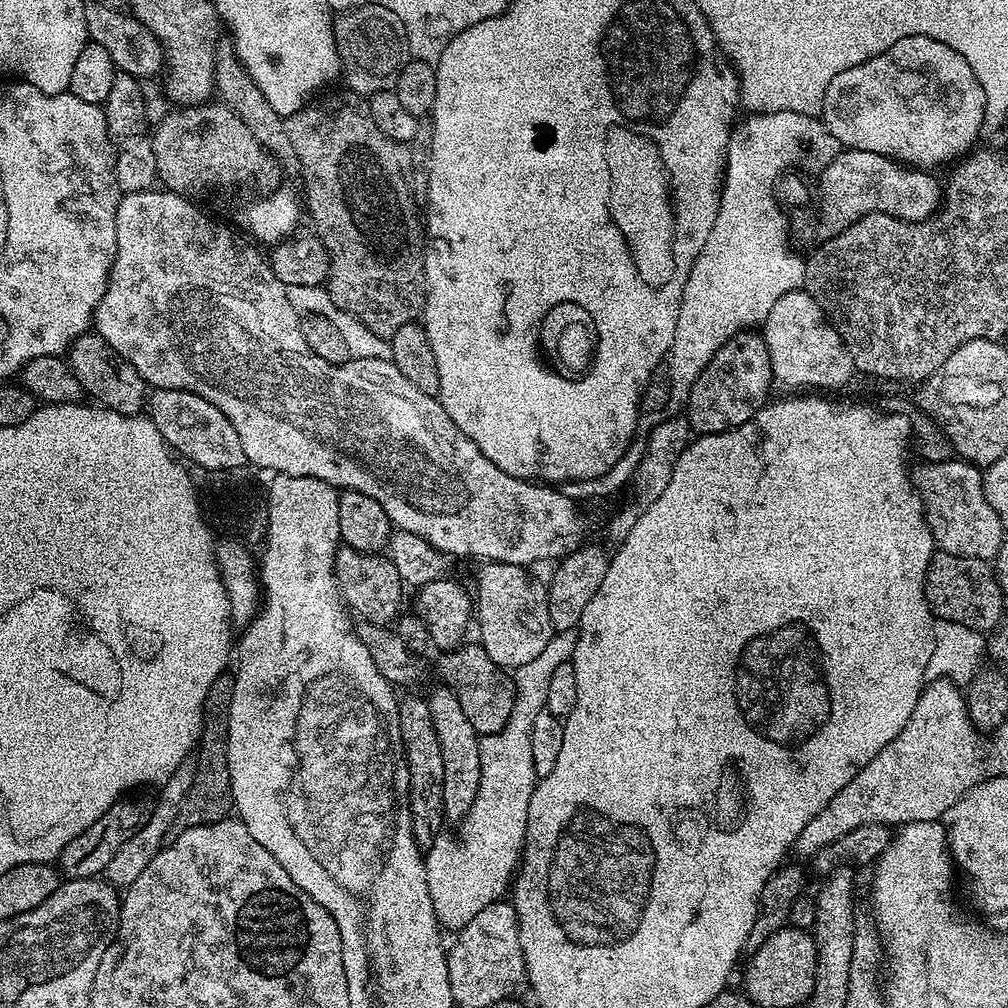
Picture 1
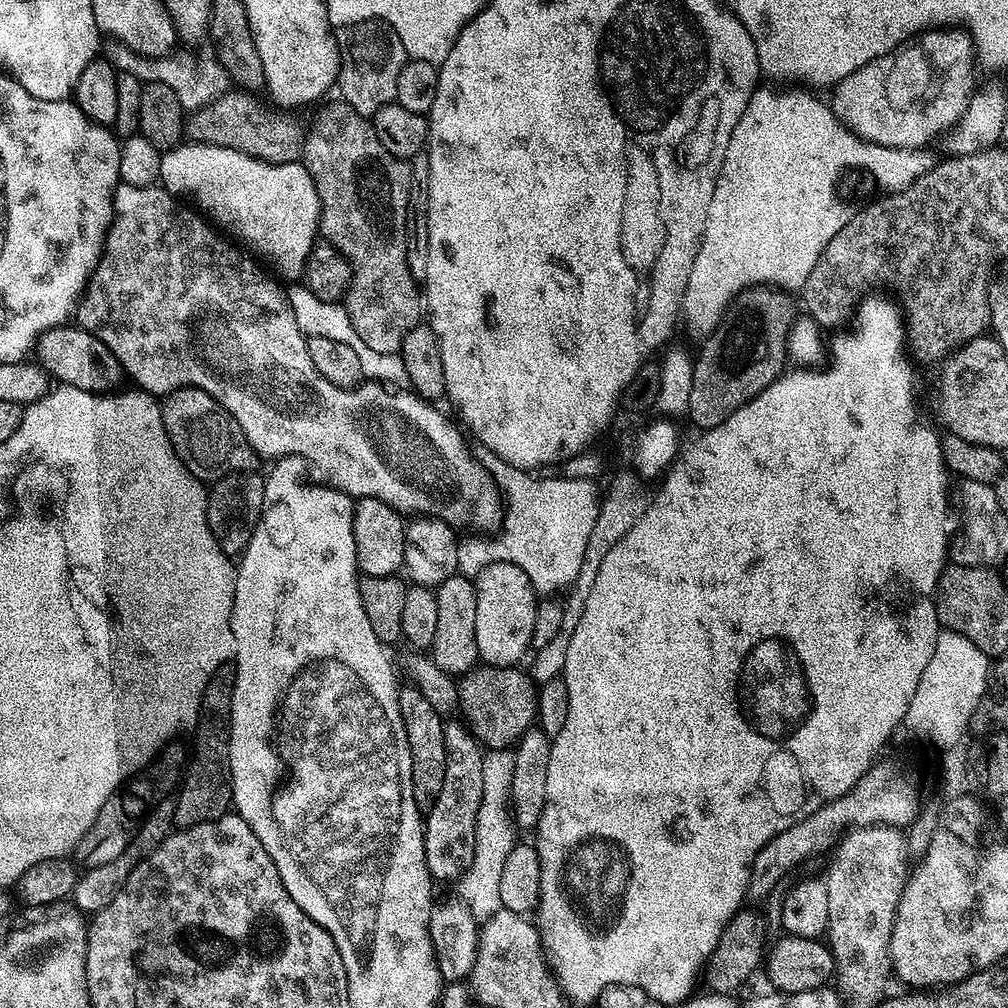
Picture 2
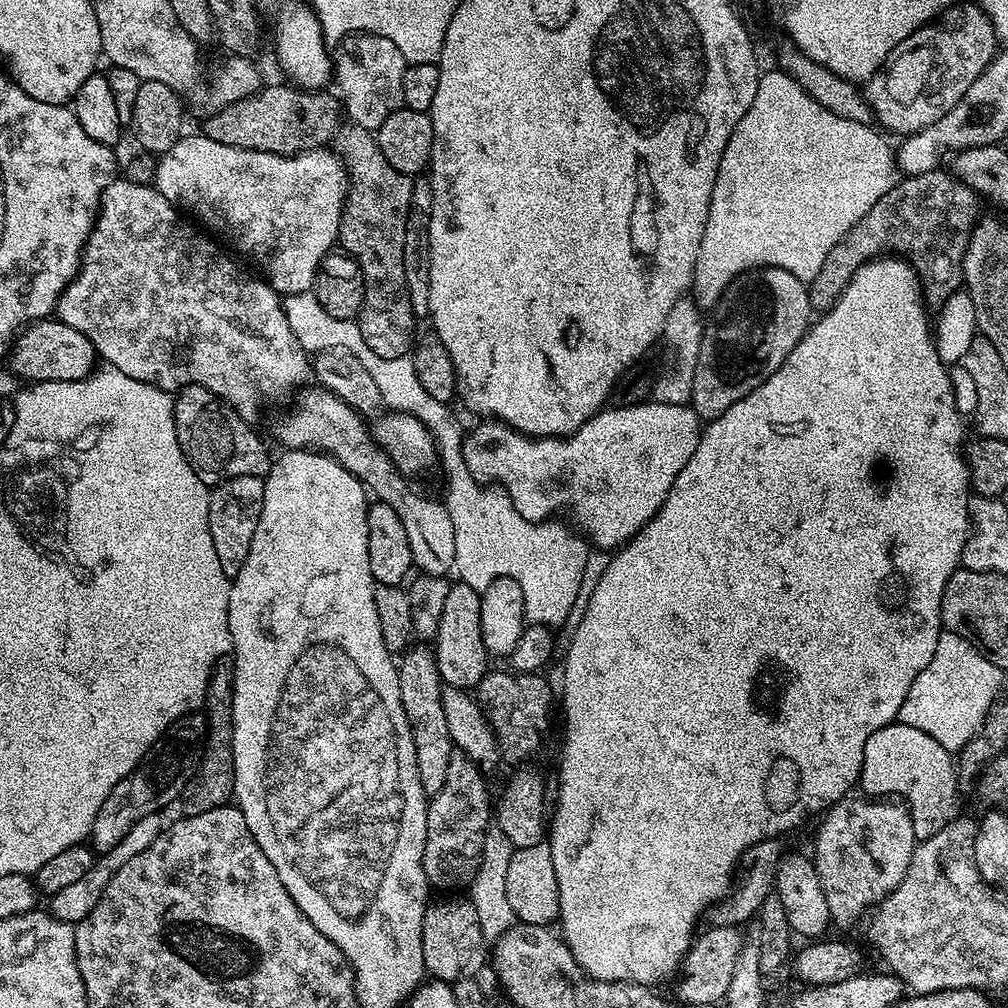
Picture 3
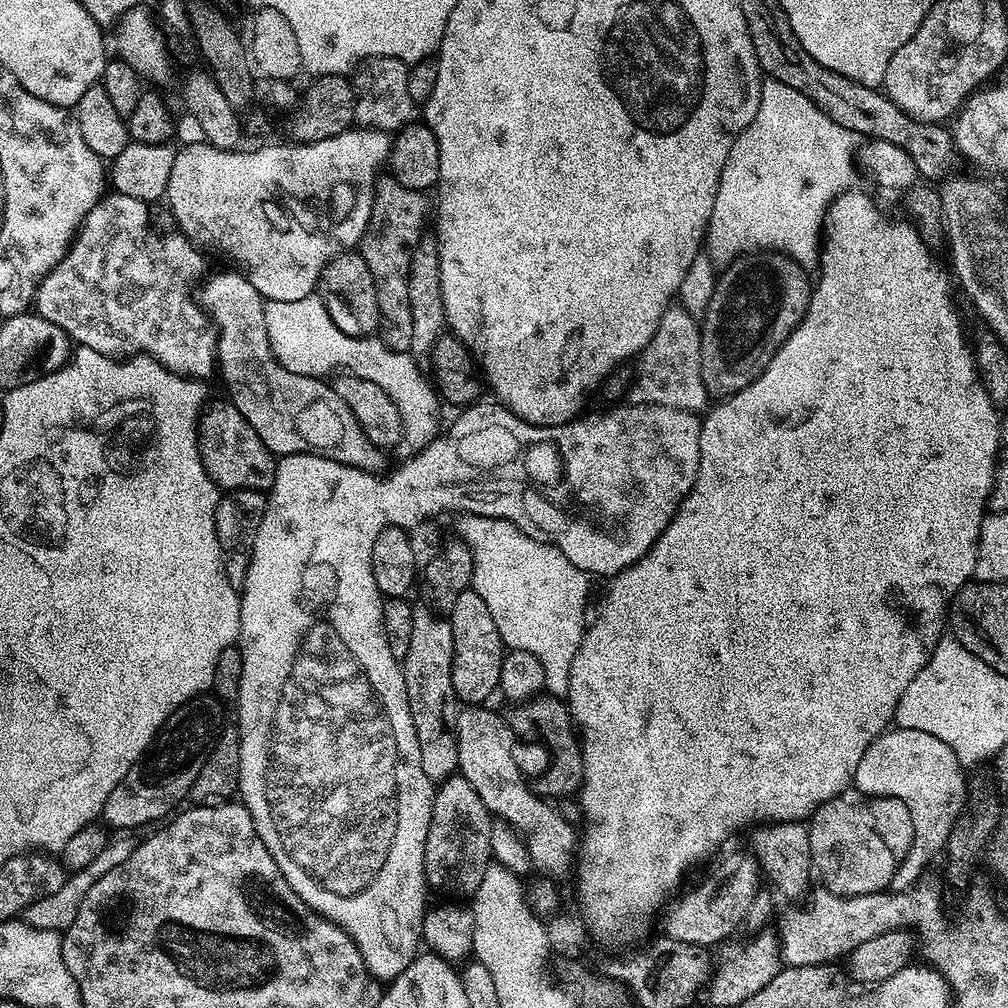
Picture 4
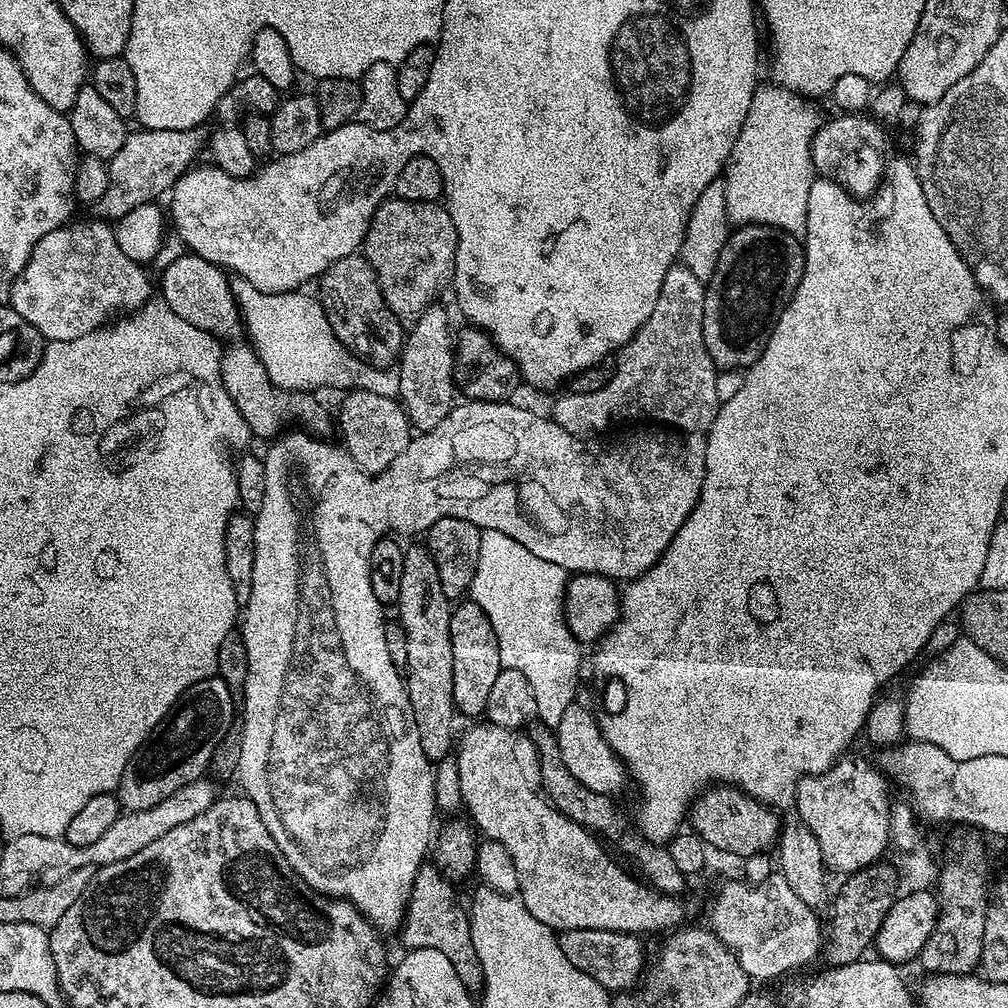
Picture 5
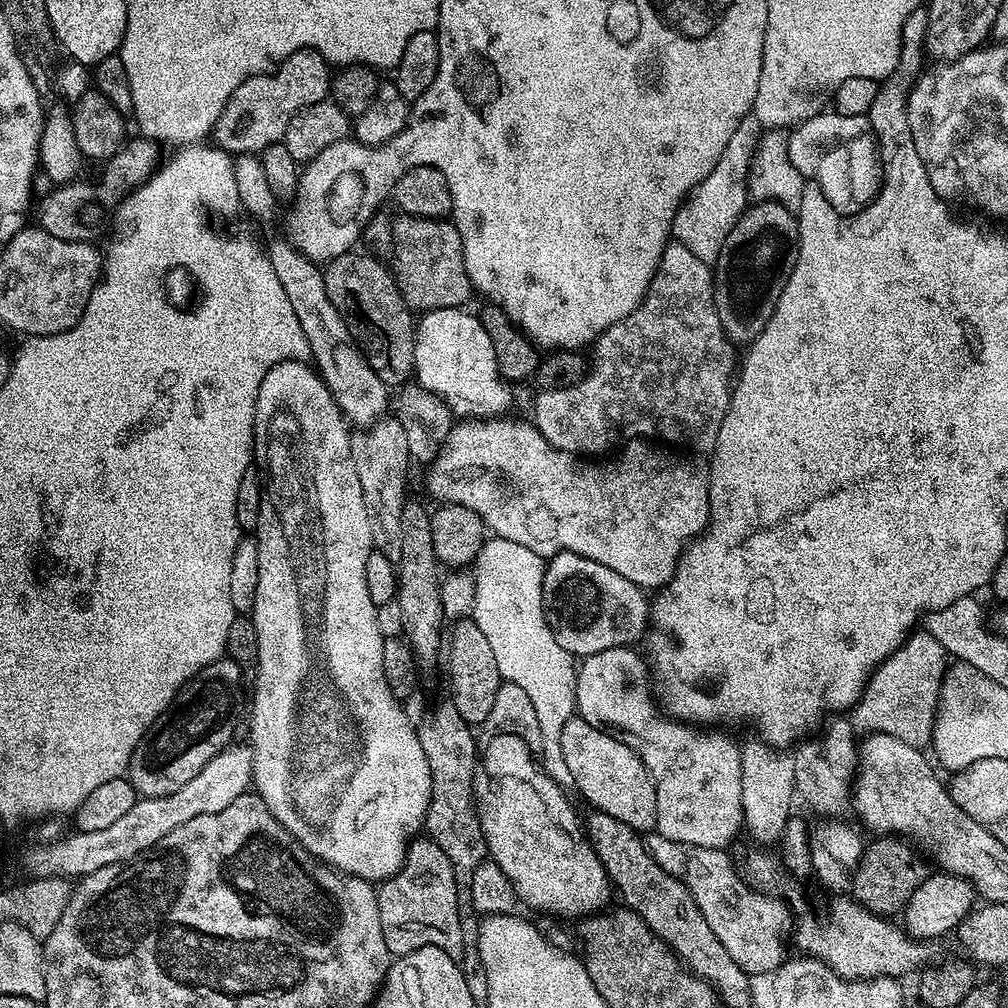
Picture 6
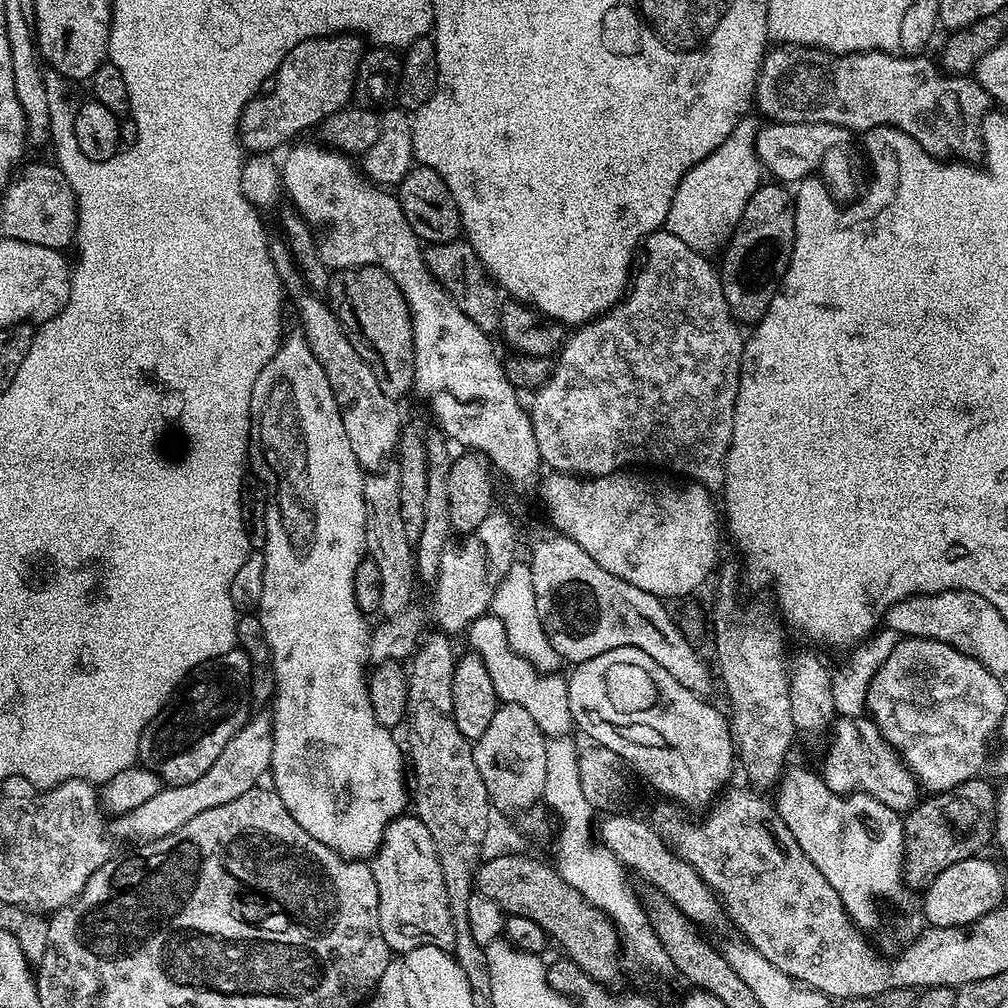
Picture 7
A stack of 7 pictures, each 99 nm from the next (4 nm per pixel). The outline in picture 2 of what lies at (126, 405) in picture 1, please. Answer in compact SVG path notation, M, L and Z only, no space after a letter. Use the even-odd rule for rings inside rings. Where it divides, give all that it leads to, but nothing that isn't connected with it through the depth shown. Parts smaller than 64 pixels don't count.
M79 326L46 330L36 342L34 356L50 376L70 388L97 394L112 394L123 385L120 383L125 383L126 380L124 368L118 358L114 358L112 351L98 337Z

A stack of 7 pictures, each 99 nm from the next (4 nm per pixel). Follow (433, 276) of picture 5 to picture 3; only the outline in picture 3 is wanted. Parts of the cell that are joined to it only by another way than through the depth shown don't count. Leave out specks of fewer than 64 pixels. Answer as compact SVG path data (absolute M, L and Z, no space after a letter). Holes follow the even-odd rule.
M348 122L341 127L334 137L334 151L348 171L348 196L344 200L344 213L340 219L338 244L347 255L356 259L366 281L358 317L360 333L366 346L370 346L370 350L374 350L378 358L402 358L409 355L414 347L412 331L418 324L418 318L410 306L410 294L406 290L406 270L402 258L402 246L406 246L406 218L413 211L414 180L413 177L394 170L394 166L386 162L386 154L382 154L375 135L357 124Z

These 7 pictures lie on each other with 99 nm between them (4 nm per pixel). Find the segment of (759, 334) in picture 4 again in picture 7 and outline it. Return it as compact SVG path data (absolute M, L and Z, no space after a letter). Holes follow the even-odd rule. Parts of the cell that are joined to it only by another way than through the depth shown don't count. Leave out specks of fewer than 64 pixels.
M780 182L761 183L722 248L724 261L718 264L722 294L726 294L732 317L744 326L754 326L764 317L792 257L796 202L793 193L784 188L787 187Z

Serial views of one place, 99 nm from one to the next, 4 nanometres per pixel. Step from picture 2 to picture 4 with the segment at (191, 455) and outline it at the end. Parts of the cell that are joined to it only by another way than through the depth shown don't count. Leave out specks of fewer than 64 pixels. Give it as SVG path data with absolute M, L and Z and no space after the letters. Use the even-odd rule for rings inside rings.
M214 400L205 403L196 427L198 450L202 466L206 466L206 474L210 474L216 487L221 490L245 488L267 493L276 477L277 457L263 444L254 427L250 426L231 400Z

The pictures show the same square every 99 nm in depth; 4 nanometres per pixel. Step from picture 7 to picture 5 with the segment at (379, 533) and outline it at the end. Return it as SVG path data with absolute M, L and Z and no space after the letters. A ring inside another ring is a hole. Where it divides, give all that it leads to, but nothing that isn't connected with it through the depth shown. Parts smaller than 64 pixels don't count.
M361 388L349 391L345 396L348 397L340 404L340 420L338 416L338 432L340 428L344 435L343 447L348 449L363 472L385 472L390 462L394 462L394 458L398 458L398 454L406 450L410 439L410 425L408 415L404 413L404 405L399 399Z

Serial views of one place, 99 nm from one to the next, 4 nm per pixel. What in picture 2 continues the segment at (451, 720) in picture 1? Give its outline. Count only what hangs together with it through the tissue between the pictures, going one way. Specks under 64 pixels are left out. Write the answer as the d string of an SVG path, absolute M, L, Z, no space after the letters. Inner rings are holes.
M458 720L445 723L443 742L446 745L445 781L424 820L424 849L433 879L455 881L464 875L474 858L478 808L482 802L484 750L475 733Z

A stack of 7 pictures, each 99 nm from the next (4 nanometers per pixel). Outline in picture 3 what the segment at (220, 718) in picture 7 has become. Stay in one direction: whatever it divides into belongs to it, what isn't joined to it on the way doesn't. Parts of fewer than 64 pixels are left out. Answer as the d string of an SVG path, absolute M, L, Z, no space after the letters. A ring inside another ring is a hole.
M189 714L181 720L175 720L172 725L160 736L156 747L148 753L147 762L135 768L102 802L98 814L94 818L94 826L90 837L90 844L97 853L103 854L114 850L126 834L146 814L154 814L167 804L175 804L181 799L183 788L195 774L196 768L203 758L204 743L208 732L208 717L204 714Z

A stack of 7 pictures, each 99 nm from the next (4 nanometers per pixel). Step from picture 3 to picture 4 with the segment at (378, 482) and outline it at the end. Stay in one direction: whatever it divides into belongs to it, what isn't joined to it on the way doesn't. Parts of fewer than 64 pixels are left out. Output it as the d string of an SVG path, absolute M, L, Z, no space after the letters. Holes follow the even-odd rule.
M235 270L228 271L207 275L197 287L196 301L217 328L216 368L226 386L225 393L229 400L254 427L255 433L273 455L283 458L299 452L313 452L315 456L325 456L346 466L379 473L383 469L380 467L384 464L385 453L368 441L350 406L338 398L331 383L315 376L294 374L278 363L269 346L269 335L266 334L264 298L245 276Z

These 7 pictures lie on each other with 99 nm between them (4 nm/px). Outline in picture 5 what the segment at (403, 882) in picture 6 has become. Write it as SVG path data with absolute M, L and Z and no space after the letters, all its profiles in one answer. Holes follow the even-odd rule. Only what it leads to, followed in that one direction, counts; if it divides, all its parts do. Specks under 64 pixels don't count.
M435 863L423 864L414 878L414 886L408 896L408 911L404 914L404 923L398 936L404 939L405 949L429 948L446 954L446 958L450 958L450 966L454 966L458 978L462 978L466 990L476 994L484 987L484 975L474 942L470 938L468 912L465 905L463 908L456 901L455 890L454 884L440 873Z

